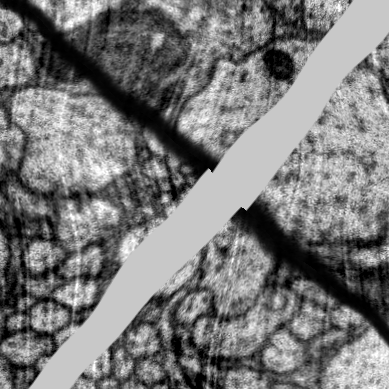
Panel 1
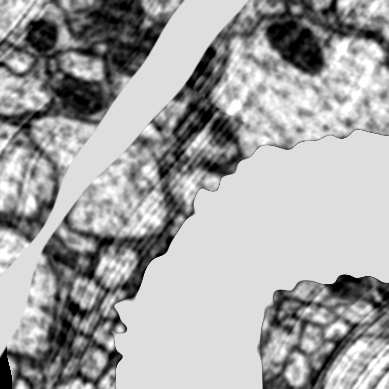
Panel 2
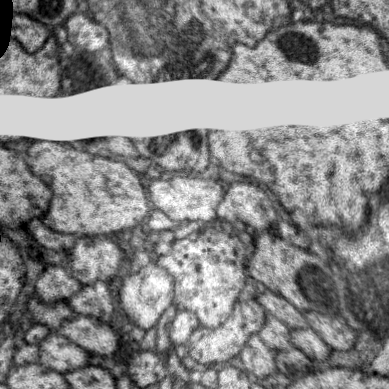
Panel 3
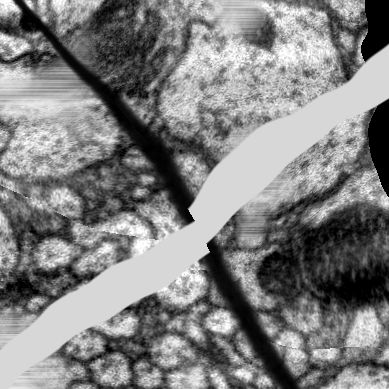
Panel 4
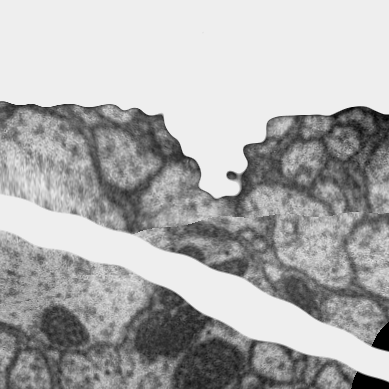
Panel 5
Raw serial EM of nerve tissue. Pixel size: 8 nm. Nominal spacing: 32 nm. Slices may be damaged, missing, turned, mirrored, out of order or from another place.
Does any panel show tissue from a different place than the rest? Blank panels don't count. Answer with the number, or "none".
none

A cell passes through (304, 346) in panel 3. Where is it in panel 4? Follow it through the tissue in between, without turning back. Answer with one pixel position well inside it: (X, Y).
(327, 354)

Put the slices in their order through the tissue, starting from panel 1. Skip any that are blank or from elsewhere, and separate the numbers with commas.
1, 4, 3, 2, 5

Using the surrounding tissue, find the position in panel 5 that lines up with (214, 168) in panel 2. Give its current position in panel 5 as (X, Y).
(211, 227)

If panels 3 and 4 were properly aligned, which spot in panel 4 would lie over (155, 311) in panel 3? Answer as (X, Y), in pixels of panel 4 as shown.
(188, 299)

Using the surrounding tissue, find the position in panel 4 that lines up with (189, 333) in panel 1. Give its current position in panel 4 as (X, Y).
(231, 344)

